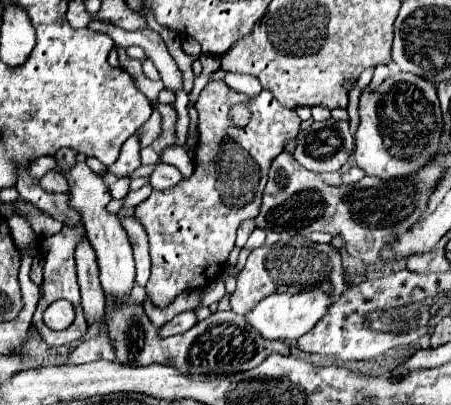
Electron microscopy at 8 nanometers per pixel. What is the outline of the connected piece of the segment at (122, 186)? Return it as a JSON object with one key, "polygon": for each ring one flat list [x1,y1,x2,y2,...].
{"polygon":[[119,178,117,182,113,182,113,184,109,186,109,192,111,192,111,196,113,196,115,200,123,198,123,196,129,192,129,178]]}

